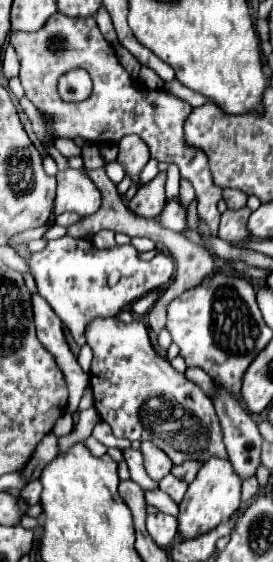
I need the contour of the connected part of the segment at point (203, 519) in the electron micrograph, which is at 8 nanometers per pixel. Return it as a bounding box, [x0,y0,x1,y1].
[178,457,242,539]

